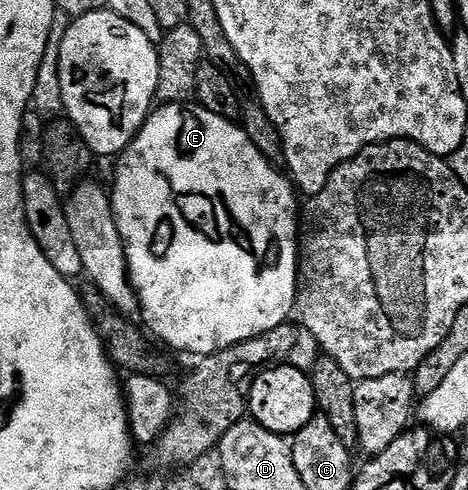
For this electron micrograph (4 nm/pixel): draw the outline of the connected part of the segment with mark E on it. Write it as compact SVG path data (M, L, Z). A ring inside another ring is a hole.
M176 103L176 104L160 104L148 116L147 122L139 128L138 135L132 139L123 150L118 158L119 166L115 169L115 189L113 188L113 204L115 206L115 218L117 219L117 227L121 231L121 239L125 247L125 255L127 256L127 274L131 277L131 286L135 288L135 292L139 299L138 312L143 313L143 321L168 345L171 349L180 349L183 353L195 353L194 355L206 355L208 353L216 353L222 349L233 347L237 343L245 343L245 339L253 339L253 335L265 335L265 331L273 331L273 327L284 324L288 320L287 317L292 316L295 309L295 294L299 284L299 230L301 228L300 218L297 216L297 205L295 209L296 190L293 188L292 182L288 180L282 172L278 173L276 166L267 160L265 155L261 155L261 151L253 143L253 139L249 139L249 135L244 131L242 124L226 121L217 115L213 115L213 111L204 109L198 103Z

